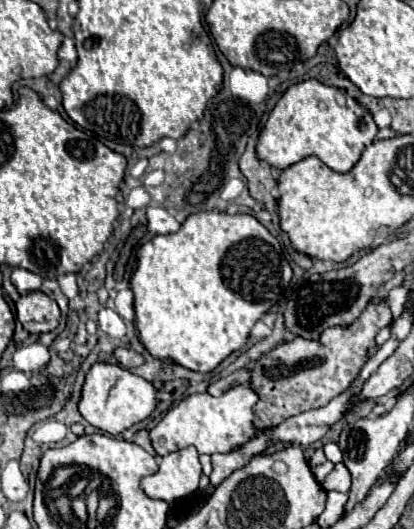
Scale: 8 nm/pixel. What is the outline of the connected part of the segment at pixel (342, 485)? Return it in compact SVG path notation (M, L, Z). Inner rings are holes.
M337 463L335 469L327 475L327 479L323 481L323 489L325 491L349 493L349 489L351 489L351 473L347 471L347 467L343 463Z

